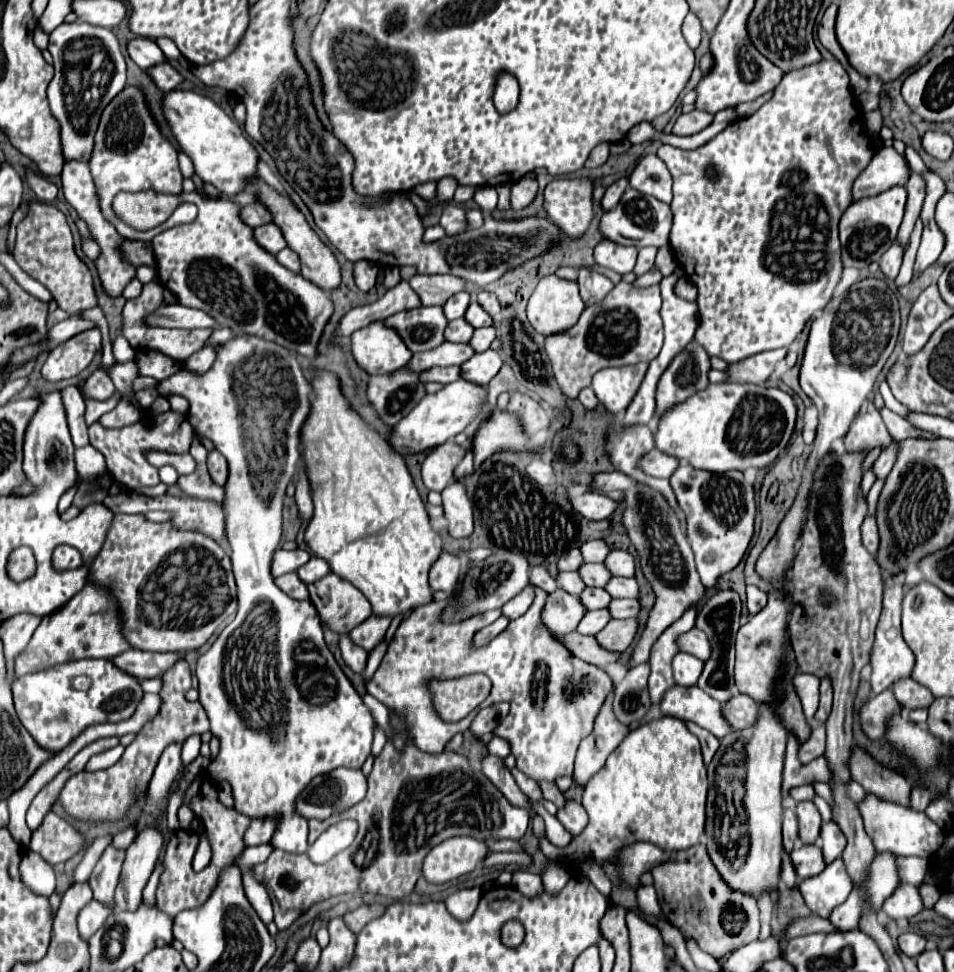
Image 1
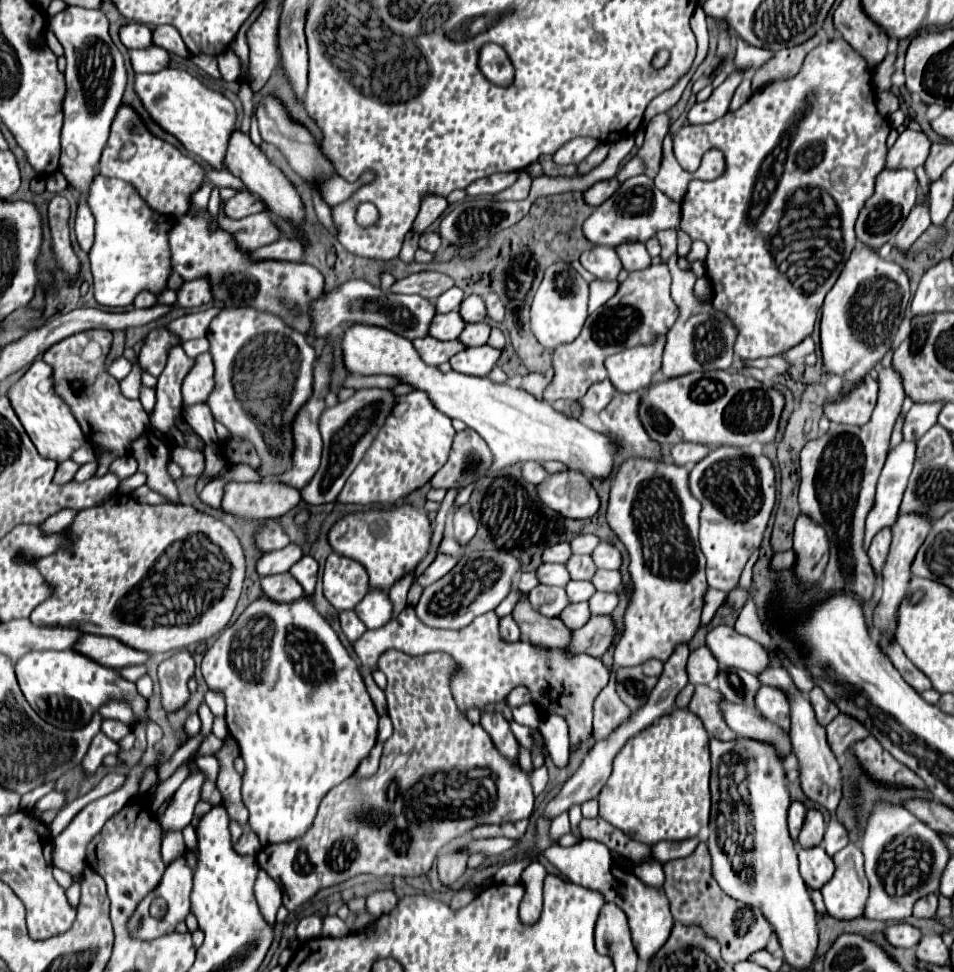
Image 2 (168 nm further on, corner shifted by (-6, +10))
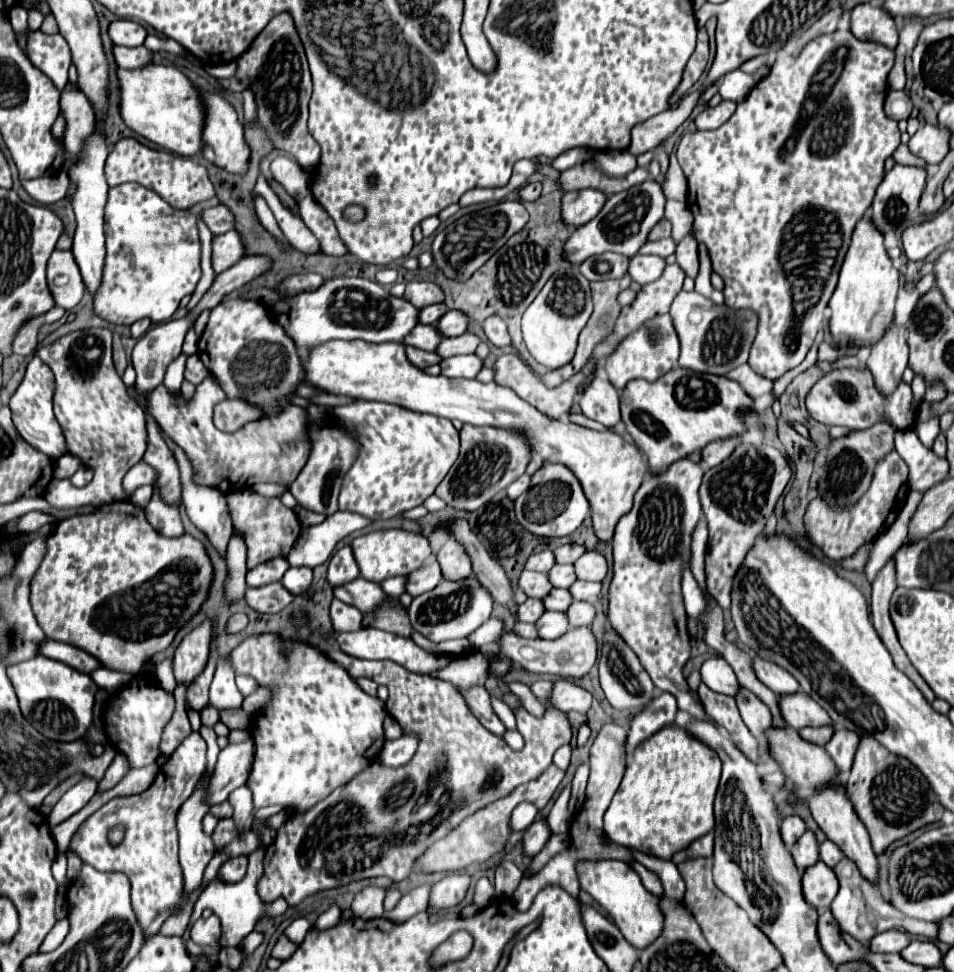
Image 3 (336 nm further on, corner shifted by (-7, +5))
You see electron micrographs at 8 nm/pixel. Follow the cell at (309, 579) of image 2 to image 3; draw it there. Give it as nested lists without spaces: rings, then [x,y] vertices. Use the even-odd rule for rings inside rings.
[[[290,567],[286,571],[286,575],[282,577],[282,585],[294,593],[294,595],[300,595],[304,593],[312,583],[312,571],[310,569],[300,569],[300,567]]]

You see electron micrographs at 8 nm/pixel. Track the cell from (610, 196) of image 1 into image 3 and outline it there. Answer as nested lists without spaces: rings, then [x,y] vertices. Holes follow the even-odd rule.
[[[596,189],[572,191],[562,197],[562,221],[570,227],[580,227],[592,221],[604,207],[606,195]]]

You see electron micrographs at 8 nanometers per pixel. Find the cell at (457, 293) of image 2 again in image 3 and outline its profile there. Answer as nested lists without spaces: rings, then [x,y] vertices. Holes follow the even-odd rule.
[[[444,303],[424,307],[424,309],[418,313],[418,323],[436,325],[436,323],[438,323],[438,317],[442,317],[442,313],[446,313],[446,305],[444,305]]]

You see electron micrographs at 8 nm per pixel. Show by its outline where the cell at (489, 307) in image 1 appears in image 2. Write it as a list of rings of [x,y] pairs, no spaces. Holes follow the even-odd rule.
[[[491,292],[487,298],[485,298],[485,304],[487,304],[487,316],[501,322],[503,320],[503,314],[505,314],[505,308],[499,300],[499,296],[495,292]]]

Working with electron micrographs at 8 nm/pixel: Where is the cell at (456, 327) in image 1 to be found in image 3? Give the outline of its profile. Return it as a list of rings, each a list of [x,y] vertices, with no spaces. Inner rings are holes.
[[[416,325],[406,337],[404,337],[404,345],[412,345],[424,351],[436,351],[438,343],[442,339],[438,337],[438,331],[432,325]]]

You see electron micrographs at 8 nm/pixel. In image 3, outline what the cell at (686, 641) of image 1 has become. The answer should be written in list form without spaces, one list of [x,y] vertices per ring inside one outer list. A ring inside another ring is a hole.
[[[756,657],[754,669],[756,669],[758,679],[778,695],[792,695],[792,693],[800,691],[798,681],[786,669],[778,667],[778,665],[770,665],[770,663]]]

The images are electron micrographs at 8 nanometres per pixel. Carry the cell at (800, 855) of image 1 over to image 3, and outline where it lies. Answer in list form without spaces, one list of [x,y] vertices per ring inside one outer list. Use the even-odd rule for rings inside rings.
[[[822,861],[806,869],[806,873],[802,875],[802,893],[806,903],[814,909],[828,909],[838,893],[838,879],[834,871],[828,865],[822,865]]]

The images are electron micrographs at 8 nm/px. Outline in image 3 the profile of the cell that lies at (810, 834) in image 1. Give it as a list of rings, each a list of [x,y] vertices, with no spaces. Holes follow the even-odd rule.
[[[806,831],[796,843],[794,847],[790,847],[790,855],[794,859],[794,865],[798,869],[798,873],[804,873],[808,867],[812,867],[814,863],[818,863],[818,843],[812,831]]]

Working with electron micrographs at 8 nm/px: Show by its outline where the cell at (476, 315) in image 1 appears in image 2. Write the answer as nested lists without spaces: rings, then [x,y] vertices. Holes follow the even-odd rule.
[[[467,296],[463,302],[461,302],[461,318],[467,320],[467,322],[481,322],[485,320],[487,316],[487,308],[485,308],[485,302],[481,296]]]

